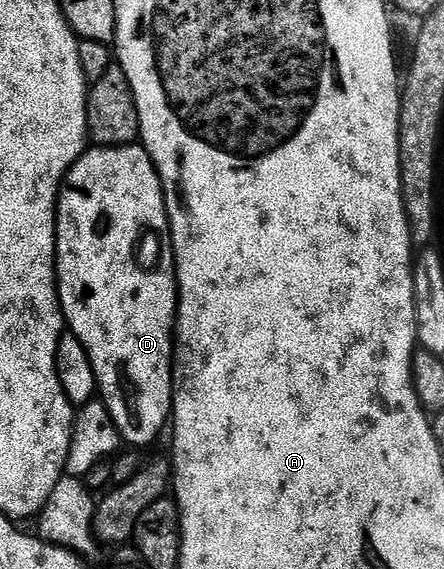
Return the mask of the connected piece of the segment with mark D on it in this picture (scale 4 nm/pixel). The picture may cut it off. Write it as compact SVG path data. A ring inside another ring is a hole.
M143 145L101 146L85 149L67 174L56 199L56 256L54 259L56 296L64 315L67 329L84 346L92 371L96 377L99 397L107 408L121 439L132 446L148 446L160 433L165 433L172 412L172 368L174 365L174 323L178 287L176 285L176 260L172 256L172 236L168 228L168 210L164 206L164 190L156 175L150 156Z

